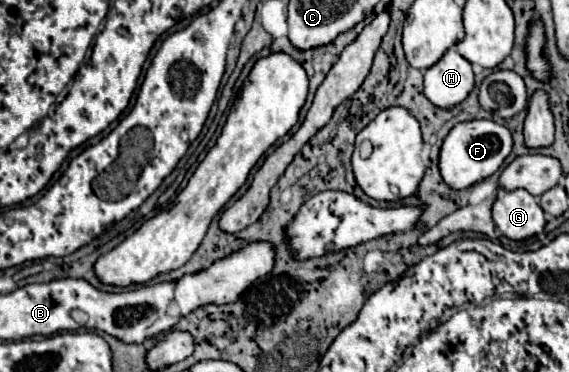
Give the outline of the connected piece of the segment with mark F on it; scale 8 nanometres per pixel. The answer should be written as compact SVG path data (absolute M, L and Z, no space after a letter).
M470 120L456 124L442 142L440 148L440 176L452 190L464 190L488 176L492 176L506 156L512 152L512 134L506 126L492 120Z

